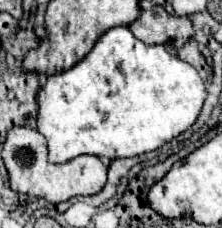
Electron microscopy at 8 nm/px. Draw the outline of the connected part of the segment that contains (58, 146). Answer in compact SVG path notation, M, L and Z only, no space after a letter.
M119 26L103 32L93 50L73 68L47 78L37 94L37 126L47 138L47 158L51 164L61 164L81 154L95 154L109 160L129 158L157 150L185 132L197 120L205 96L203 80L191 64L169 54L163 46L143 44L127 26Z

